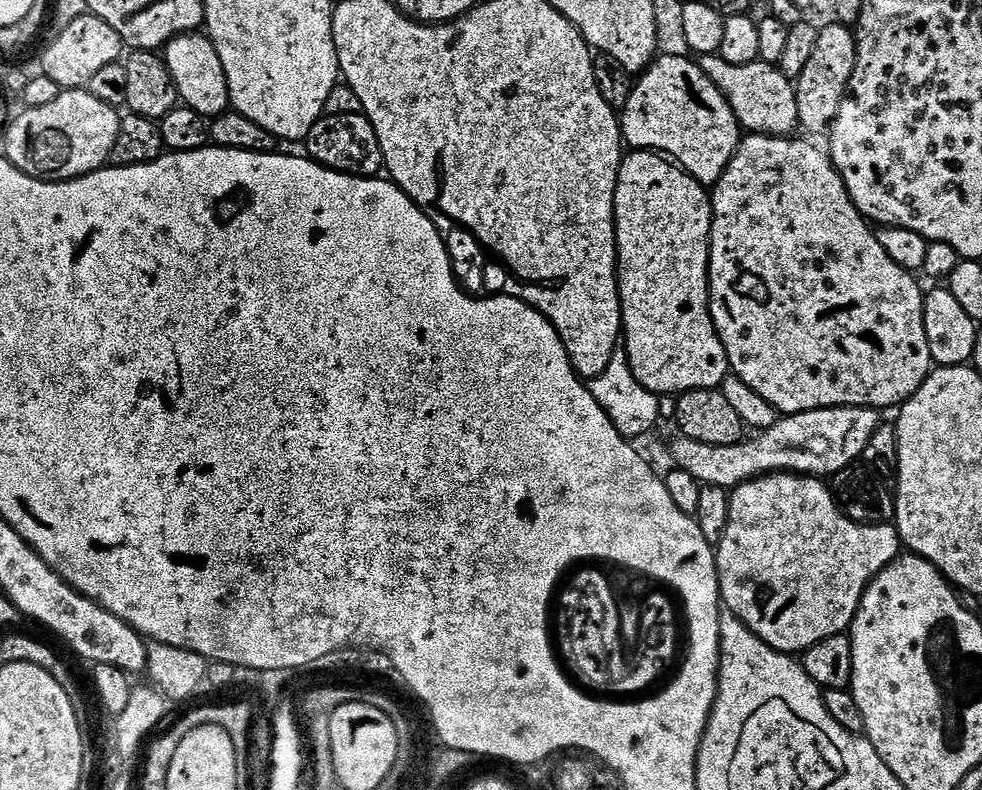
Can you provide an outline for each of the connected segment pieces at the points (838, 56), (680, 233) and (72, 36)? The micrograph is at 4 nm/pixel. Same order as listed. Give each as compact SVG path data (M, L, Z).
M839 22L823 25L818 34L818 43L814 45L814 54L810 54L810 62L806 62L806 70L802 70L800 76L795 77L796 101L798 102L799 127L808 132L827 133L836 121L844 97L848 94L850 78L854 74L856 65L856 38L851 27L844 27Z
M632 150L620 161L614 210L622 340L627 345L634 378L657 394L719 389L730 369L708 309L708 249L712 239L709 189L671 159L651 150Z
M86 14L82 18L74 18L70 26L66 26L51 38L53 40L49 42L48 49L45 50L44 57L40 60L41 66L44 67L41 69L43 75L58 82L62 90L87 89L90 78L94 78L94 74L98 74L102 66L117 63L126 48L118 33L110 30L110 26L102 22L102 18L91 14Z

